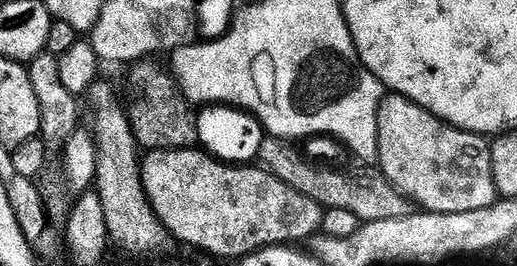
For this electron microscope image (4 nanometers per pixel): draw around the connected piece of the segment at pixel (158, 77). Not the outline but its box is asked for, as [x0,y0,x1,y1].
[127,57,197,150]

